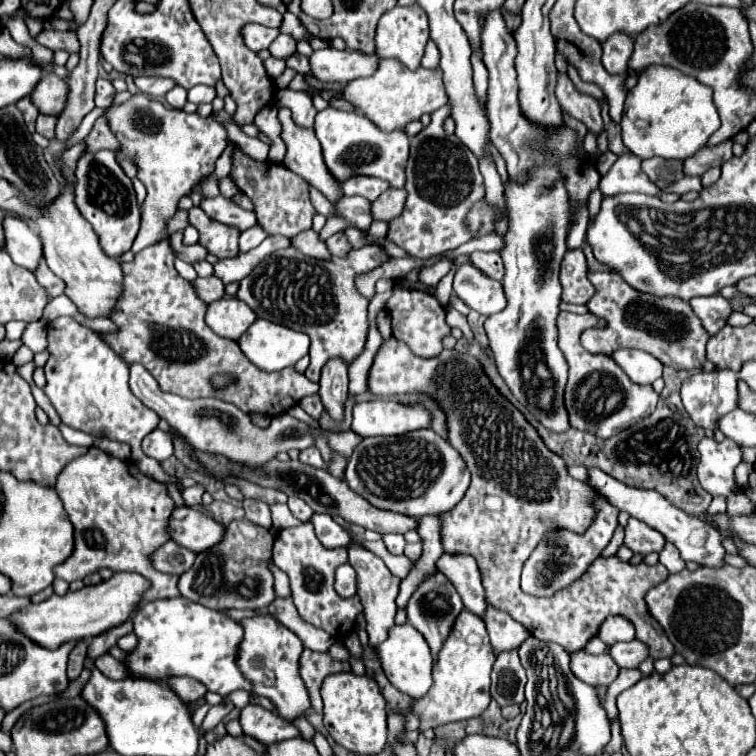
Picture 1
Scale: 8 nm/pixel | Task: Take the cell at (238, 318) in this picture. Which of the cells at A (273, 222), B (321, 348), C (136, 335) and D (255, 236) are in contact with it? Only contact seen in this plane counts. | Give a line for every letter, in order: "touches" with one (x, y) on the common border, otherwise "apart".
A: apart
B: touches (247, 305)
C: touches (208, 325)
D: apart

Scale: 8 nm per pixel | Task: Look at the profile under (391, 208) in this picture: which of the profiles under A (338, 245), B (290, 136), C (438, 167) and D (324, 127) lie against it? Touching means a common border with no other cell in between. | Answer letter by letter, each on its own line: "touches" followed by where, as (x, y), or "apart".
A: apart
B: apart
C: touches (403, 206)
D: touches (396, 187)

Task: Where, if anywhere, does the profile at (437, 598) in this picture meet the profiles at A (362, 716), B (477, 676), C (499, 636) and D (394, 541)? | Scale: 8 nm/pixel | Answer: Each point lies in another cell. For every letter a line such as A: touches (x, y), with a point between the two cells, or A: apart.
A: apart
B: touches (448, 633)
C: apart
D: apart

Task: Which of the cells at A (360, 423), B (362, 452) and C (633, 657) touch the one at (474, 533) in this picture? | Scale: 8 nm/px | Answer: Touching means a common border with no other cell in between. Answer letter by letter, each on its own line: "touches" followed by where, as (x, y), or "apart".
A: touches (385, 397)
B: touches (467, 471)
C: touches (645, 643)

